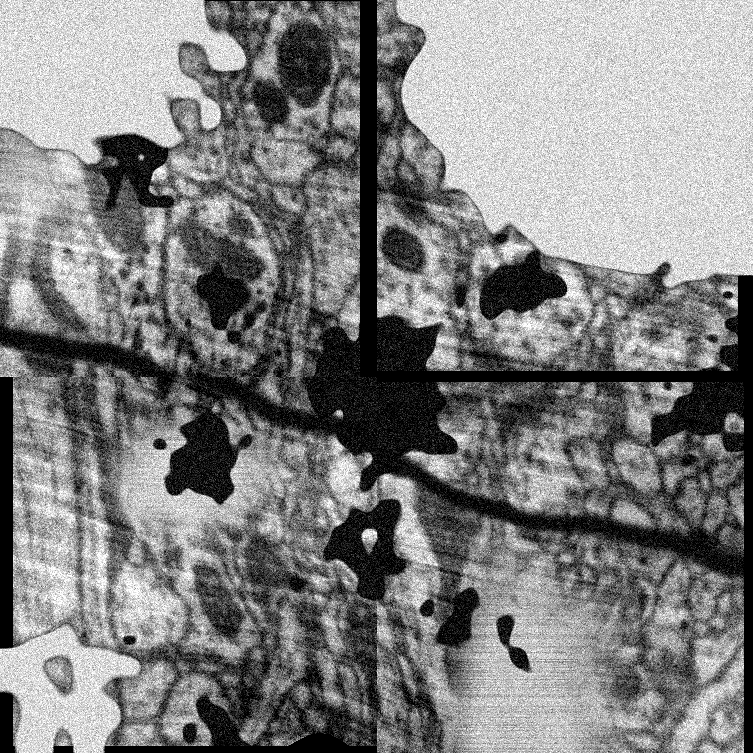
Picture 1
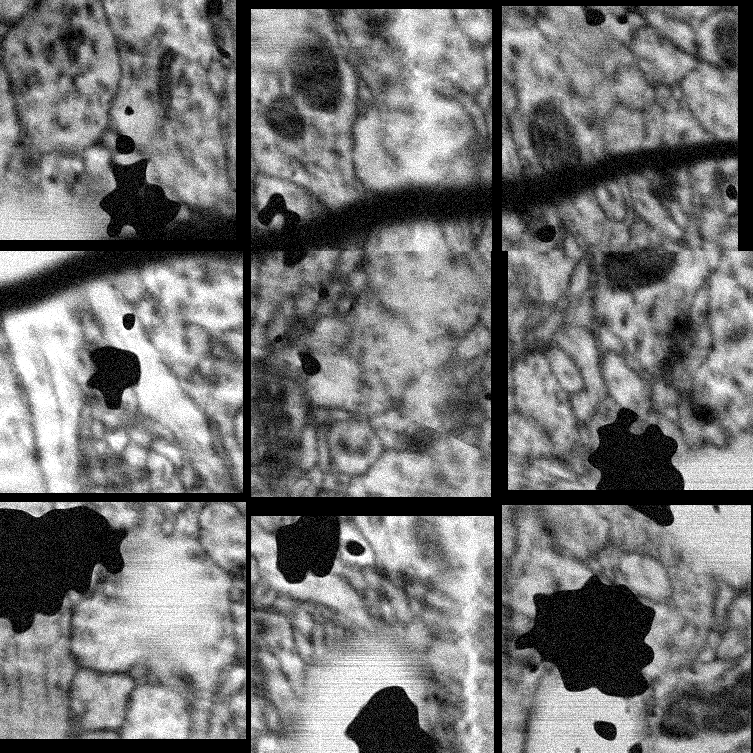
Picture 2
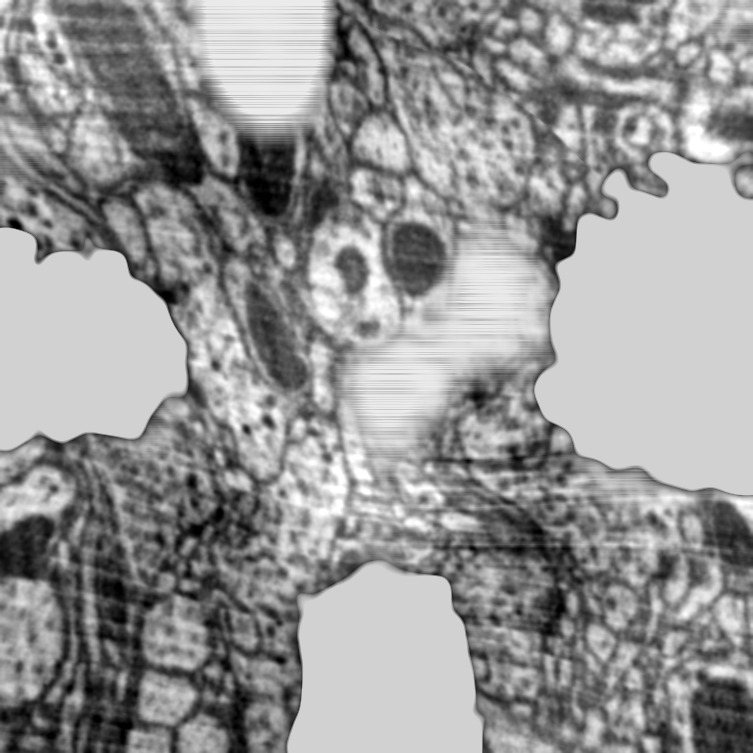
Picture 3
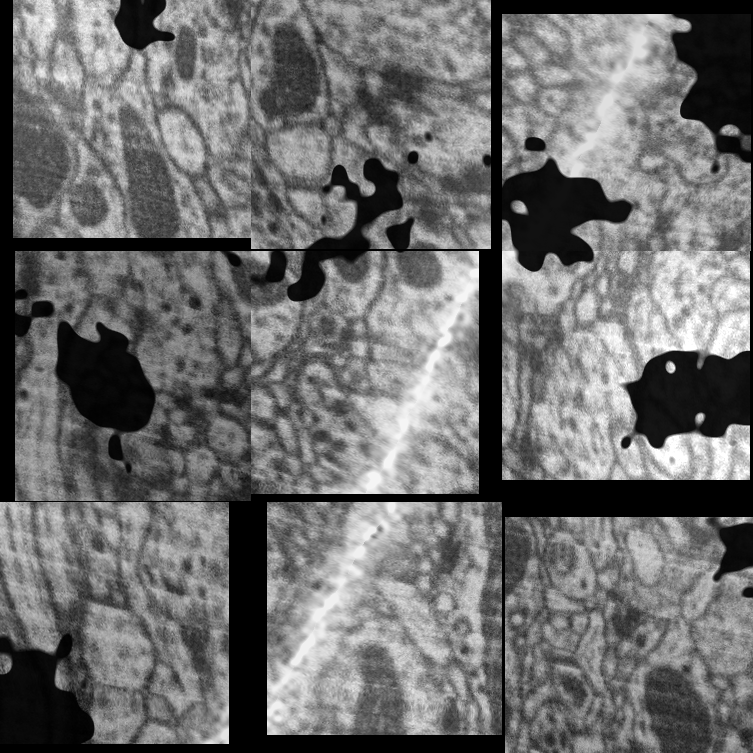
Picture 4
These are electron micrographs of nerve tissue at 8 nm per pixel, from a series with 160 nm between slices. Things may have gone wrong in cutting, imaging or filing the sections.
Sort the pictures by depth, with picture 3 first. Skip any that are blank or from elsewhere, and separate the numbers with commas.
3, 4, 1, 2

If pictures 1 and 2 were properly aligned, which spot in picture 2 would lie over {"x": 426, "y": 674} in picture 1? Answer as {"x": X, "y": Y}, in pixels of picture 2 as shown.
{"x": 441, "y": 720}

